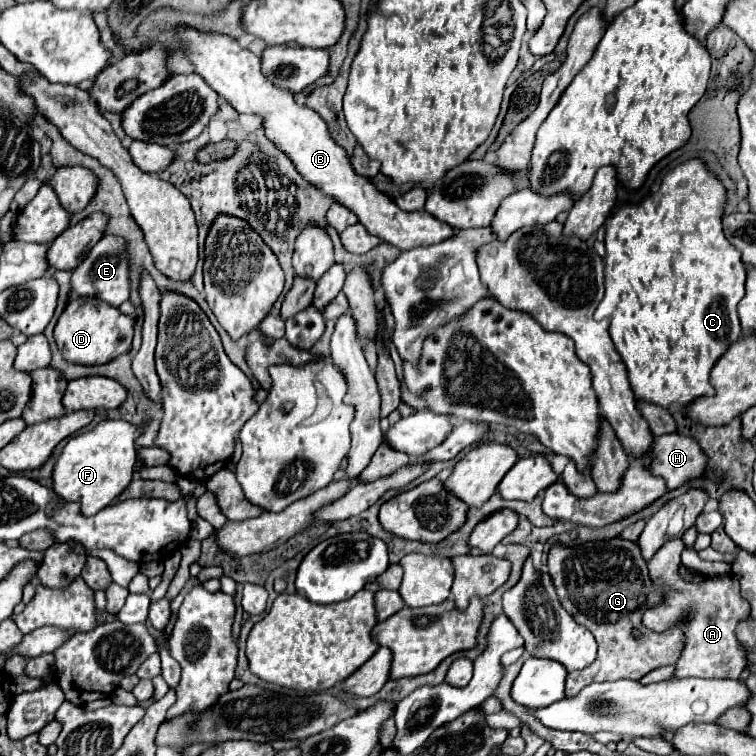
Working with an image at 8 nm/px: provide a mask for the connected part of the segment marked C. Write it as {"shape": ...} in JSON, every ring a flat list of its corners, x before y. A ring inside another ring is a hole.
{"shape":[[691,158,691,160,675,166,671,172,667,172,663,176,659,192,647,194,639,204,625,202,617,210,613,210,605,220,605,230,607,230,607,234,605,234,605,248,607,248,607,254,605,254,605,296,595,310,595,316,605,316,611,320,609,334,613,338,617,352,621,354,621,358,627,366,629,382,631,382,631,388,635,392,635,398,641,398,641,400,647,400,647,402,653,402,653,404,667,408,669,404,675,404,675,402,681,406,687,406,689,402,693,402,699,396,711,396,713,386,709,384,709,372,711,372,713,364,717,362,717,358,729,348,729,344,741,336,741,322,739,322,739,314,737,314,737,304,745,296,745,264,743,264,743,260,739,260,739,250,735,250,735,246,731,246,723,234,721,216,725,212,725,204,727,204,727,190,723,186,723,182,719,180,719,176,713,174,701,158]]}

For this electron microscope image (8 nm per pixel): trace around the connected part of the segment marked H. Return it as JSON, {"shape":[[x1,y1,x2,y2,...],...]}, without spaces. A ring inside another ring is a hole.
{"shape":[[681,434,655,436,649,452,653,458,647,470,661,476,671,490,705,472,707,458,693,438]]}

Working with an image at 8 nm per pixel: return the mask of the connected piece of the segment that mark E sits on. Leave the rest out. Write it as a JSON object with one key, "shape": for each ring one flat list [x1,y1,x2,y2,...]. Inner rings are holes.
{"shape":[[103,236,83,258,83,262,73,270,71,292,79,298,97,298,111,306,121,306,129,298,129,278,127,278,127,258,123,254,123,240,117,236]]}

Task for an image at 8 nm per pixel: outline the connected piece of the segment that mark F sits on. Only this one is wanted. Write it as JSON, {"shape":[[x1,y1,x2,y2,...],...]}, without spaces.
{"shape":[[103,420,93,430,69,438,53,470,53,490,67,502,79,502,85,516,113,504,133,478,135,438,137,426,127,420]]}

